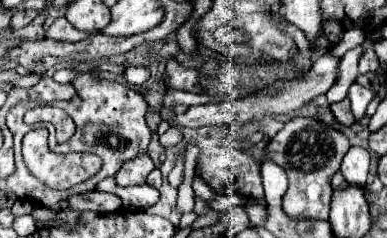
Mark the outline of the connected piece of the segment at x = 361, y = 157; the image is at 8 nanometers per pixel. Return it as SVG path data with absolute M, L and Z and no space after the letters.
M351 147L349 153L341 161L341 171L347 183L365 183L369 169L369 151L363 147Z

